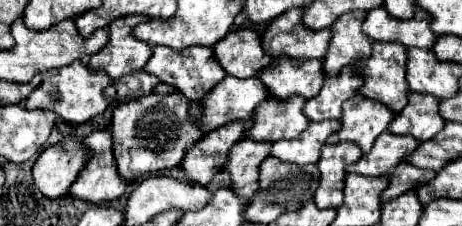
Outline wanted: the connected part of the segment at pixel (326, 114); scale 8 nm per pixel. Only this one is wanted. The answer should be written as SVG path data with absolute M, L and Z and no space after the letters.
M343 67L335 77L327 77L321 91L305 103L305 115L309 121L341 119L343 101L351 99L361 85L353 67Z

